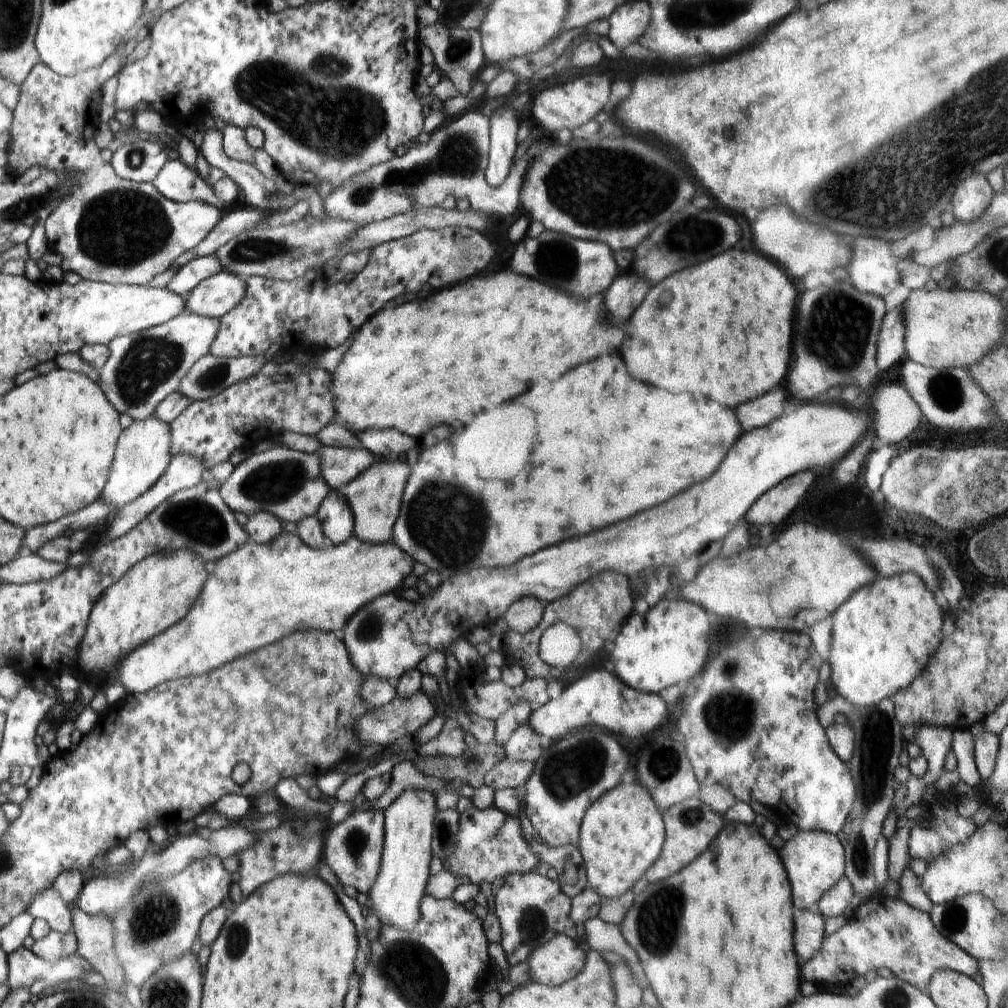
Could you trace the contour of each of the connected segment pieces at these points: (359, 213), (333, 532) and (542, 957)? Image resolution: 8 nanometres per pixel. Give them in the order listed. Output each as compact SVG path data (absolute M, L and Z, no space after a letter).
M478 111L466 112L466 115L449 118L432 135L426 144L409 147L410 150L404 156L396 156L387 162L371 167L369 170L350 178L345 184L338 186L323 200L325 215L334 219L369 224L381 222L393 215L418 210L418 208L438 207L448 195L454 195L456 200L468 198L470 205L478 211L502 216L516 216L520 205L520 184L527 170L528 160L522 160L522 164L514 164L510 168L504 182L498 187L489 186L485 180L485 169L489 158L489 118L482 116Z
M331 488L315 516L330 545L343 544L353 536L354 516L339 491Z
M564 933L557 935L529 954L529 974L535 983L546 987L562 985L581 972L585 954L575 936Z

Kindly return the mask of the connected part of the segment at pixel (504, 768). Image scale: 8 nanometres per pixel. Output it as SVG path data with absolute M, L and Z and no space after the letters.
M505 757L487 771L483 782L494 791L512 788L524 794L526 782L530 779L533 770L533 765L528 761L509 760Z

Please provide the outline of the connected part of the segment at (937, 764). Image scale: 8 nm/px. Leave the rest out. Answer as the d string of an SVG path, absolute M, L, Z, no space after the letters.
M935 725L919 728L915 742L920 746L921 756L927 761L924 784L932 784L944 771L946 756L951 752L953 732L949 727Z

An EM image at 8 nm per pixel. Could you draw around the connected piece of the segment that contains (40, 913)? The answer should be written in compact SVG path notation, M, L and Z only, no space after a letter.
M53 886L38 894L27 909L33 919L40 918L46 920L51 931L66 935L73 931L73 921L71 910L53 890Z

